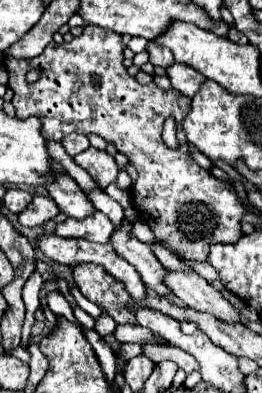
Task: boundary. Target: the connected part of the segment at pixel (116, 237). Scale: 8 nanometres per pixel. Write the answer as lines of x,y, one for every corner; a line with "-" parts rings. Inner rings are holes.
124,218
120,228
114,230
112,238
110,238
110,244
114,246
114,250
124,258
128,260
140,274
142,282
154,290
156,294
160,296
168,296
170,290
166,288
166,284
162,282
164,280
164,274
166,274
166,268
158,262
158,258
154,256
152,248
148,244
142,244
134,234
132,234
132,224

